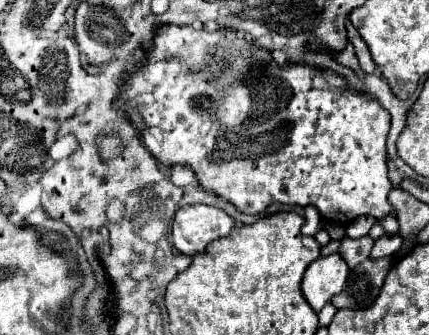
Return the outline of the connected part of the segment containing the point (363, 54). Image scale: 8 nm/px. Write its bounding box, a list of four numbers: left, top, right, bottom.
[347,20,375,72]

